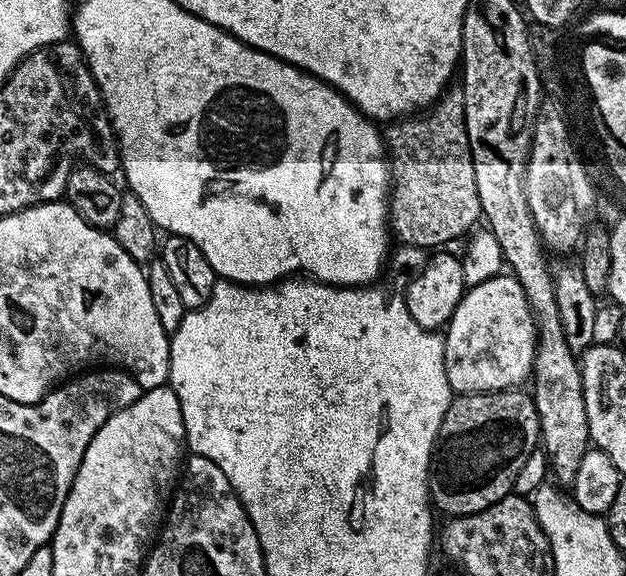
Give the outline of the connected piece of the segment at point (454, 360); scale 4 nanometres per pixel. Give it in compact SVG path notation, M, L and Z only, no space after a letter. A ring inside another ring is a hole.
M501 272L477 286L465 289L464 298L448 321L444 334L444 363L446 380L450 380L457 395L485 395L494 390L511 390L525 385L532 377L536 355L536 318L526 300L522 284L511 273Z

